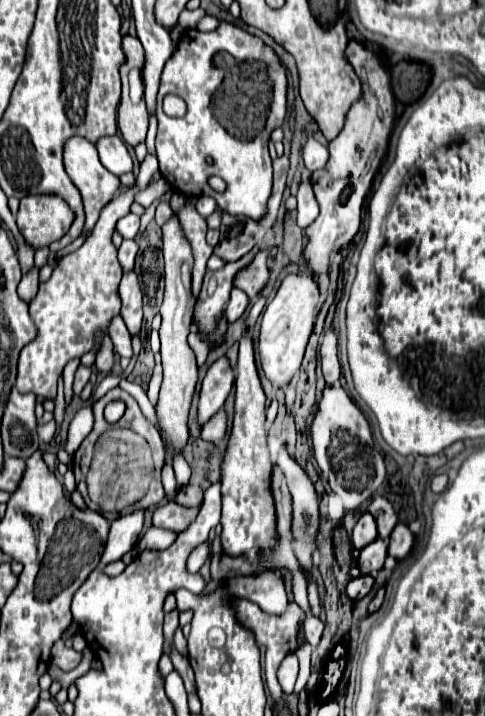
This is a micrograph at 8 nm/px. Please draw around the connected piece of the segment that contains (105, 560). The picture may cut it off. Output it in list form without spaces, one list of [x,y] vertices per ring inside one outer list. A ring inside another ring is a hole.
[[[135,511],[131,515],[115,519],[109,527],[109,539],[101,555],[101,567],[119,561],[127,551],[131,551],[139,539],[141,529],[143,529],[143,511]]]

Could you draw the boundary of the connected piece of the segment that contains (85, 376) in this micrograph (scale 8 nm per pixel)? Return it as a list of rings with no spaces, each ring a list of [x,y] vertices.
[[[79,365],[77,373],[75,373],[75,381],[73,381],[73,393],[75,393],[75,395],[81,393],[81,389],[85,387],[85,383],[89,381],[89,375],[91,375],[91,367]]]

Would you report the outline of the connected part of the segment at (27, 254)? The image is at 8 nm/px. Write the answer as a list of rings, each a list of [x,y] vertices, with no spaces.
[[[9,217],[9,221],[5,221],[5,223],[7,223],[9,231],[13,233],[13,237],[15,237],[15,241],[17,241],[17,255],[19,255],[21,269],[23,269],[23,273],[27,273],[27,271],[33,267],[33,253],[35,253],[35,249],[33,249],[31,245],[27,245],[27,241],[25,241],[23,235],[19,233],[13,217]]]

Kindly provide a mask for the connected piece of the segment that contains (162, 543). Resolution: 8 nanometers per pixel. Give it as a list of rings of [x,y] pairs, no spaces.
[[[149,527],[143,537],[137,543],[137,549],[165,549],[167,545],[171,545],[175,541],[175,533],[167,531],[167,529],[157,529],[157,527]]]

